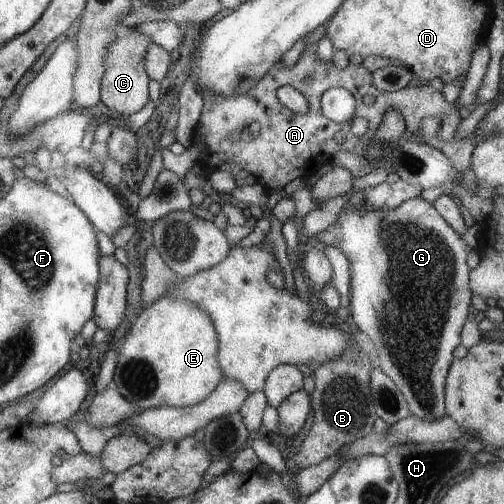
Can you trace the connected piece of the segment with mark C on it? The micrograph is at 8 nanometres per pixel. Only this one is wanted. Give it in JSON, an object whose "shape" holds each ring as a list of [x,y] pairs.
{"shape":[[[122,29],[119,36],[110,44],[104,56],[104,73],[100,80],[100,101],[119,115],[130,115],[147,104],[147,82],[149,77],[144,72],[146,48],[151,43],[144,34]]]}

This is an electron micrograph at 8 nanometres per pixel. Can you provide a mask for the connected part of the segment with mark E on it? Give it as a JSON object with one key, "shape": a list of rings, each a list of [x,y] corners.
{"shape":[[[161,297],[145,306],[136,315],[123,345],[118,347],[114,375],[111,383],[133,407],[154,409],[157,407],[188,407],[200,403],[222,380],[216,361],[216,334],[211,319],[189,301]]]}

